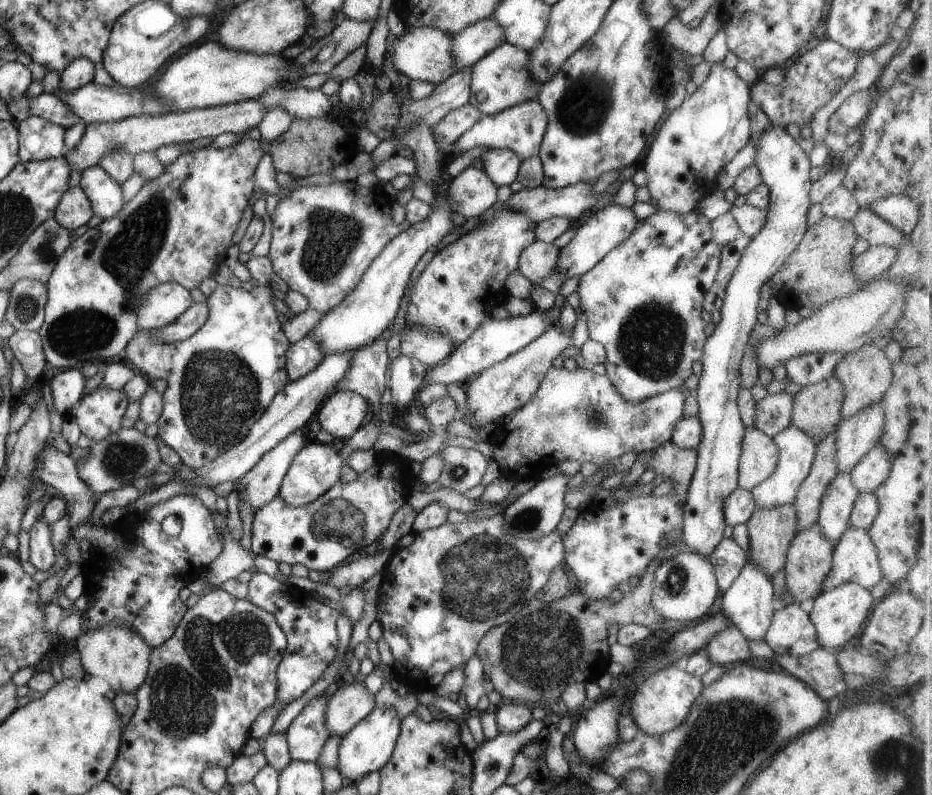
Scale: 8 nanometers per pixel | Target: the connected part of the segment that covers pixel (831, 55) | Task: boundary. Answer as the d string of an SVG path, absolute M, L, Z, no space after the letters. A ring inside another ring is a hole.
M824 40L814 48L802 54L785 70L784 80L780 84L769 85L757 81L751 86L751 100L762 108L772 124L787 127L796 124L802 127L810 124L814 114L854 76L860 55L837 42Z

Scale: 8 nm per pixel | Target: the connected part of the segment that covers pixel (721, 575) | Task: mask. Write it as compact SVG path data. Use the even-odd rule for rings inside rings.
M723 538L709 556L720 590L728 590L746 564L746 552L734 539Z

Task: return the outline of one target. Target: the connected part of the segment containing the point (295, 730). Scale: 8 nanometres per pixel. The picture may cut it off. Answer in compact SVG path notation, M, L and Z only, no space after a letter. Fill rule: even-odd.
M329 690L314 697L292 720L286 730L291 760L318 760L326 740L330 738L324 718L331 695Z

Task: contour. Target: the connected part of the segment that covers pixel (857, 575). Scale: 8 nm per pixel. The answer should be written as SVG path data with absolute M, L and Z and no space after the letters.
M849 526L846 529L836 542L832 564L824 590L849 582L871 589L883 579L878 550L864 528Z

